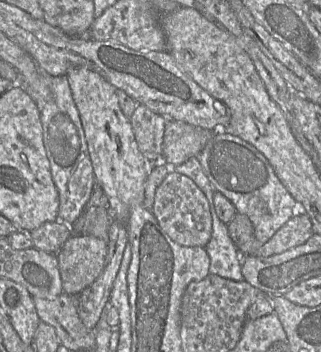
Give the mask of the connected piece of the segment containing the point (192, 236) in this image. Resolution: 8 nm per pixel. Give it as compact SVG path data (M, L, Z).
M176 171L166 175L156 190L152 212L160 228L174 242L182 246L207 245L212 234L212 217L208 200L189 177Z

